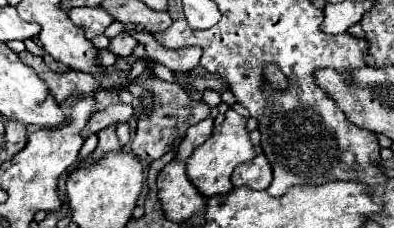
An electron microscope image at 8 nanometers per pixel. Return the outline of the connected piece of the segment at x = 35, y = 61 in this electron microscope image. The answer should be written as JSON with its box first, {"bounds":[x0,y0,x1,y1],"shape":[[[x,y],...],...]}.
{"bounds":[18,49,100,101],"shape":[[[24,49],[22,53],[18,53],[20,61],[28,67],[32,67],[50,87],[50,93],[58,99],[58,101],[66,101],[70,97],[78,97],[78,95],[88,95],[100,89],[100,81],[88,73],[80,73],[80,71],[68,71],[68,73],[54,73],[48,69],[48,65],[44,63],[42,57],[32,55],[28,49]]]}

